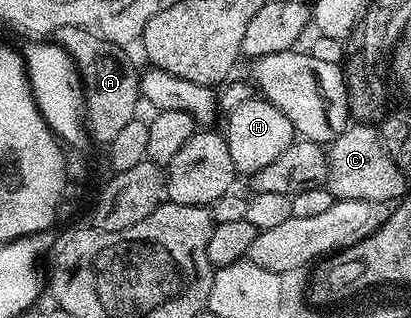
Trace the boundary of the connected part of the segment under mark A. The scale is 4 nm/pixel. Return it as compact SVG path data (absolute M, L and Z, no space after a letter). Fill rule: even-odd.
M76 26L57 28L57 32L53 35L53 42L72 58L83 82L87 133L100 144L111 142L125 129L125 124L129 124L129 120L133 120L140 113L140 71L138 69L135 71L134 64L127 59L126 49L113 45L109 40L85 28Z

